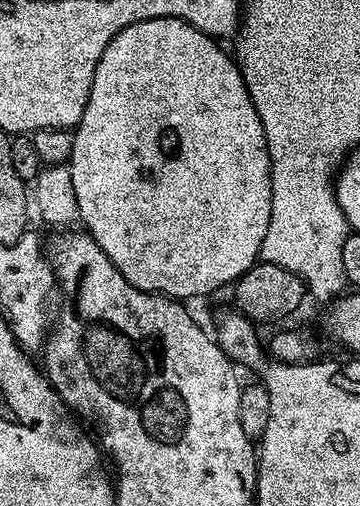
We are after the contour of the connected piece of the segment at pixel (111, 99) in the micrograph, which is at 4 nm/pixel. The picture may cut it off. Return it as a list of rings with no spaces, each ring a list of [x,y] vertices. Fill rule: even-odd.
[[[170,16],[135,22],[115,34],[107,50],[103,50],[99,66],[95,66],[91,94],[87,98],[83,118],[73,132],[73,149],[67,161],[84,231],[93,237],[103,254],[111,258],[111,262],[121,271],[123,278],[127,278],[127,282],[144,292],[155,292],[159,296],[176,298],[181,302],[188,301],[188,296],[209,296],[220,288],[228,289],[240,280],[247,269],[258,263],[263,238],[271,222],[269,151],[263,134],[263,122],[259,122],[259,114],[251,102],[236,59],[230,53],[228,56],[217,44],[220,43],[214,37]]]

